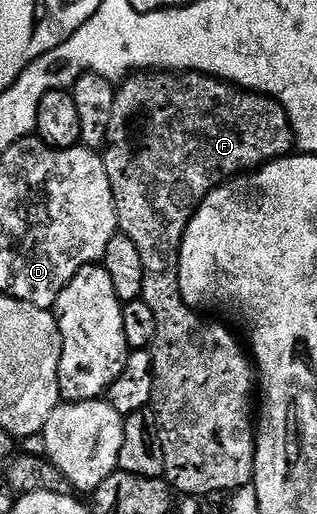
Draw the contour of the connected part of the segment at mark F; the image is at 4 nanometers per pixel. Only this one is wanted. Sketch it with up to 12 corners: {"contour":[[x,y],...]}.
{"contour":[[147,73],[103,148],[119,229],[181,245],[295,147],[281,103]]}

